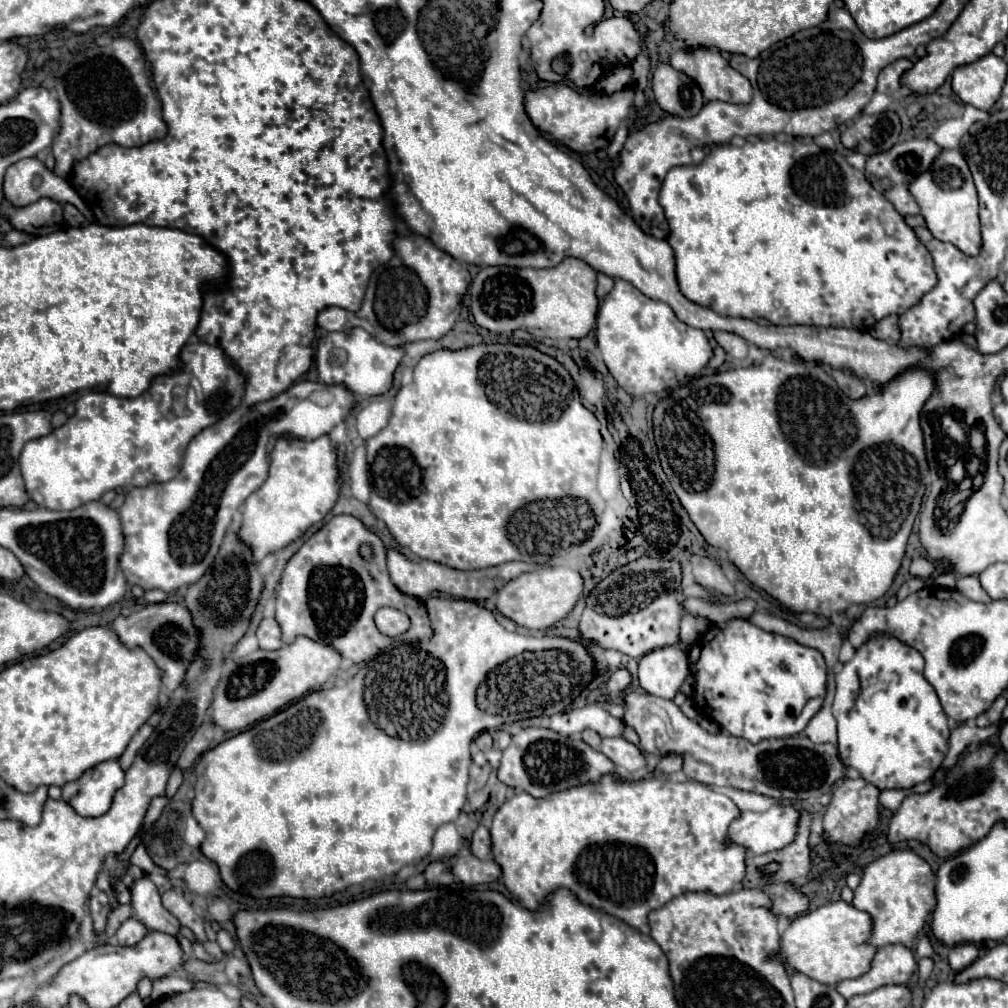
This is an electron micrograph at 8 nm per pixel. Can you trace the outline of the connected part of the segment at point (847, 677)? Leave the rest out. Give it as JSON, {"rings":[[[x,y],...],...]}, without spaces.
{"rings":[[[877,634],[857,648],[855,658],[835,674],[835,684],[833,716],[839,732],[839,756],[849,768],[859,770],[879,790],[911,788],[935,774],[949,750],[949,726],[933,686],[923,678],[923,656],[917,650],[901,644],[893,636]]]}

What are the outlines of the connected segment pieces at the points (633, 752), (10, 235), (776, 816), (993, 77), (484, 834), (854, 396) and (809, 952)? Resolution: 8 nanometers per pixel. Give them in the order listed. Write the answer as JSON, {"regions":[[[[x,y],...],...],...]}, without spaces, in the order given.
{"regions":[[[[603,738],[599,750],[627,774],[635,774],[647,768],[645,754],[639,750],[639,746],[627,742],[625,738]]],[[[12,229],[5,235],[4,238],[11,246],[17,246],[31,241],[33,236],[25,232]]],[[[773,804],[767,812],[741,812],[729,826],[727,840],[753,854],[779,850],[793,840],[799,814],[789,804]]],[[[987,54],[973,64],[957,68],[951,76],[951,88],[965,104],[979,110],[991,110],[1001,94],[1005,78],[1005,60],[995,54]]],[[[479,826],[473,834],[473,840],[471,840],[471,852],[473,856],[481,858],[481,860],[487,860],[491,856],[491,842],[489,842],[489,830],[485,826]]],[[[833,370],[833,378],[837,382],[837,386],[851,398],[851,400],[859,400],[863,396],[867,396],[867,386],[861,378],[857,378],[851,372],[843,372],[843,370]]],[[[837,900],[795,918],[781,934],[779,956],[783,956],[783,962],[795,972],[833,986],[847,978],[859,978],[869,970],[869,962],[877,950],[875,946],[867,944],[869,934],[871,916],[867,912],[855,910],[843,900]]]]}

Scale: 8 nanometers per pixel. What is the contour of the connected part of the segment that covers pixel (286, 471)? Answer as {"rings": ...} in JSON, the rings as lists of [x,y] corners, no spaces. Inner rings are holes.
{"rings":[[[329,436],[317,440],[279,438],[271,450],[267,480],[245,500],[239,538],[251,546],[253,560],[261,562],[269,552],[275,552],[297,540],[311,524],[323,520],[335,506],[341,492],[339,450]]]}

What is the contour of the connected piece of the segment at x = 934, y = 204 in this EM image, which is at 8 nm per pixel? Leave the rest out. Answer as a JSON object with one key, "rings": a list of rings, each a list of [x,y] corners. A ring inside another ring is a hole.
{"rings":[[[943,150],[931,164],[927,172],[917,176],[911,182],[911,194],[915,196],[921,214],[927,222],[929,232],[941,240],[951,242],[967,256],[977,256],[981,252],[981,234],[979,234],[979,204],[977,204],[977,190],[969,172],[969,166],[959,150]]]}

